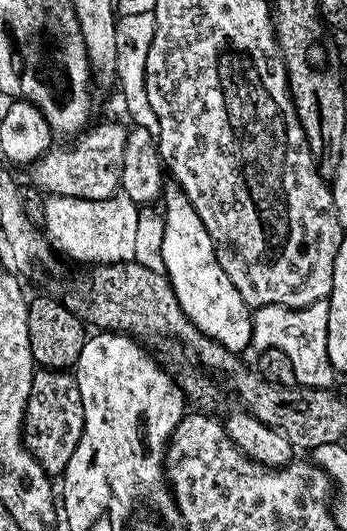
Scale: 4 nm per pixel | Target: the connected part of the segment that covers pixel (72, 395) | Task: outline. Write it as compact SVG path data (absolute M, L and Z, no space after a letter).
M36 369L23 417L23 443L48 476L62 475L83 435L85 412L74 373Z

